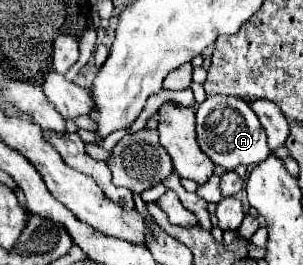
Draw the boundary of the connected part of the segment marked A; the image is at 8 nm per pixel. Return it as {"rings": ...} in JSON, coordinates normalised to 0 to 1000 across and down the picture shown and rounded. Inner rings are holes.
{"rings":[[[686,362],[660,408],[647,415],[647,506],[667,574],[739,642],[772,642],[779,626],[845,626],[871,589],[884,589],[878,498],[851,460],[838,415],[799,377],[772,362]]]}

